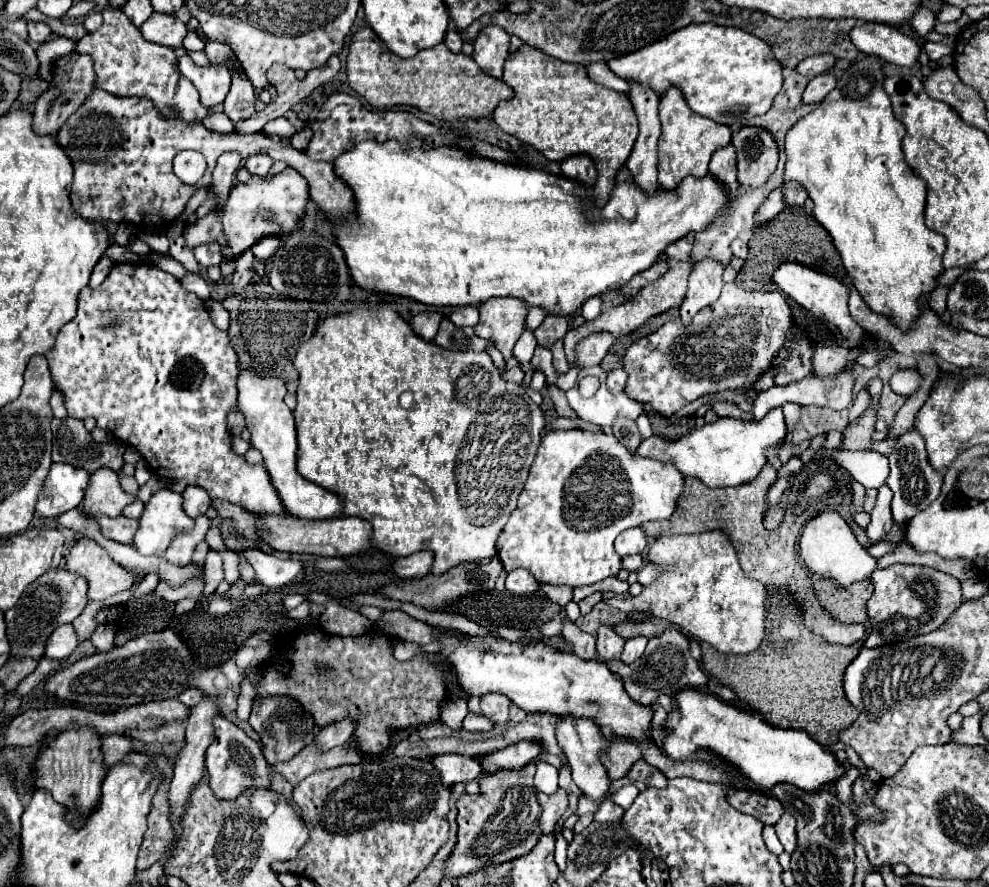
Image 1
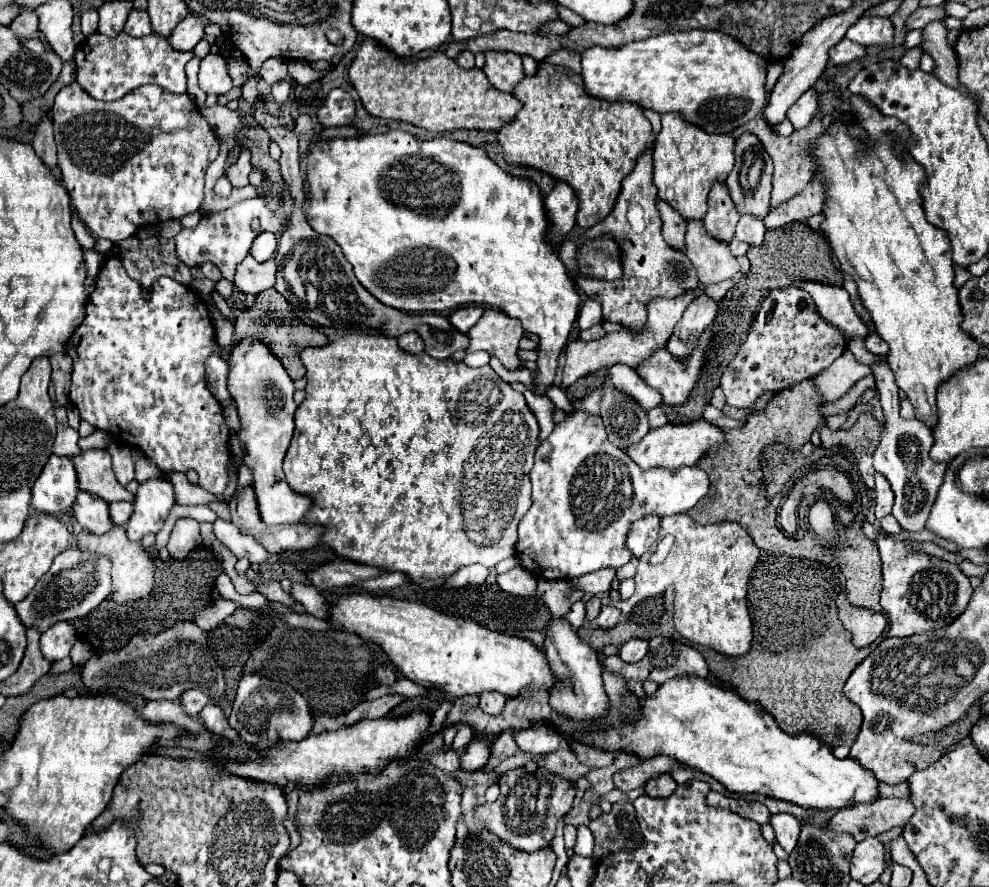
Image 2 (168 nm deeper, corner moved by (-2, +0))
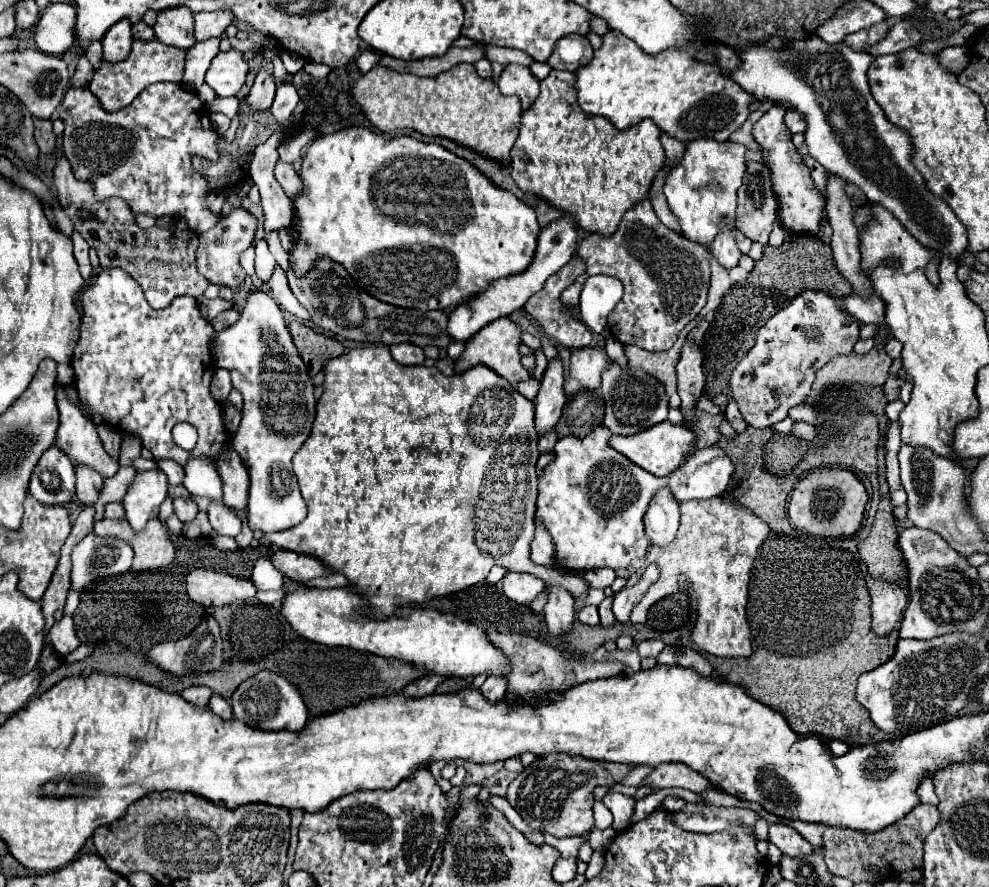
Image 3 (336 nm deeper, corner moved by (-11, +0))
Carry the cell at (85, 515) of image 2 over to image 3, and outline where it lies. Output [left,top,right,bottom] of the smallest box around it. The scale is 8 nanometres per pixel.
[75,464,103,504]

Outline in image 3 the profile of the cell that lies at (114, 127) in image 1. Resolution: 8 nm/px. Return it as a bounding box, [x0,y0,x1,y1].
[59,84,217,232]

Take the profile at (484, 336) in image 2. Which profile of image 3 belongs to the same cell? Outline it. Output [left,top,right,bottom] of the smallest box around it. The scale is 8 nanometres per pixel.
[455,318,529,384]

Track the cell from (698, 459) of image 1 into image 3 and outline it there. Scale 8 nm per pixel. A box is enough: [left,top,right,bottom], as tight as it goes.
[609,420,697,476]

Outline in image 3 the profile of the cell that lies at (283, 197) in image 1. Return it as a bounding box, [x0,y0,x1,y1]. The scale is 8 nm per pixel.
[197,208,255,288]

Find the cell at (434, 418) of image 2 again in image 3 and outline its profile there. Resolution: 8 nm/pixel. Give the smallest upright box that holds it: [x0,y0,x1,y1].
[267,346,589,618]

